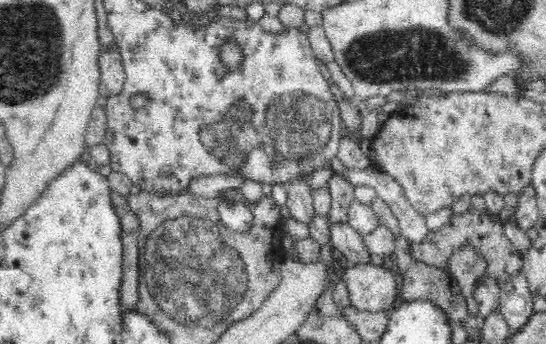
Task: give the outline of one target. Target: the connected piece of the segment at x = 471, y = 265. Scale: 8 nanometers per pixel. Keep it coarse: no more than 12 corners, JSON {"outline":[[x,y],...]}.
{"outline":[[472,246],[449,254],[445,270],[457,279],[468,313],[478,315],[475,279],[487,262]]}

